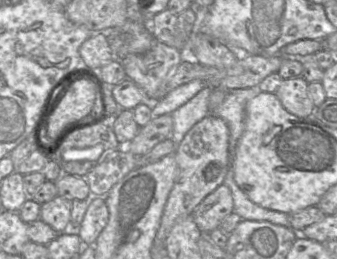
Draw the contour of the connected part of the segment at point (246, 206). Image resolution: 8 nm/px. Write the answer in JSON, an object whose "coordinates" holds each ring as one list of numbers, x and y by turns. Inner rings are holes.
{"coordinates":[[231,156,228,161,228,172,224,182,230,188,234,200,234,211,242,220,268,221,276,225,290,227,289,215,275,210,263,208,251,201,238,187,234,180,234,167,231,166]]}

